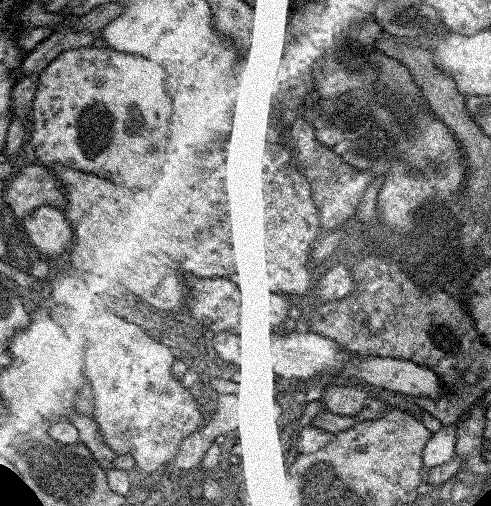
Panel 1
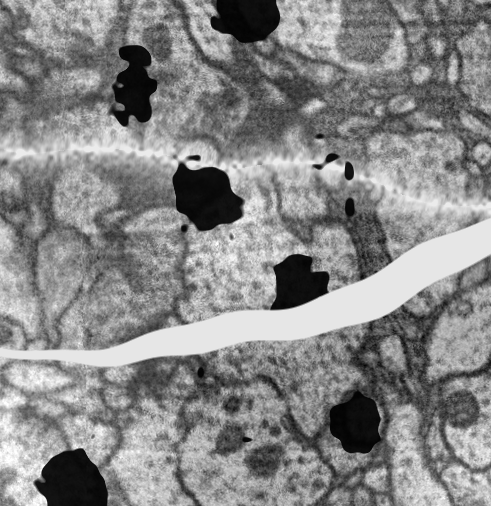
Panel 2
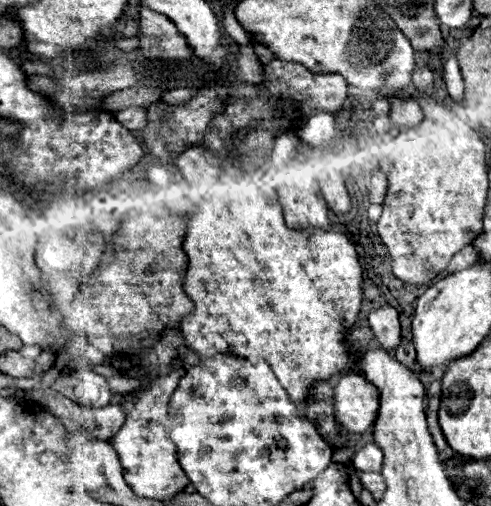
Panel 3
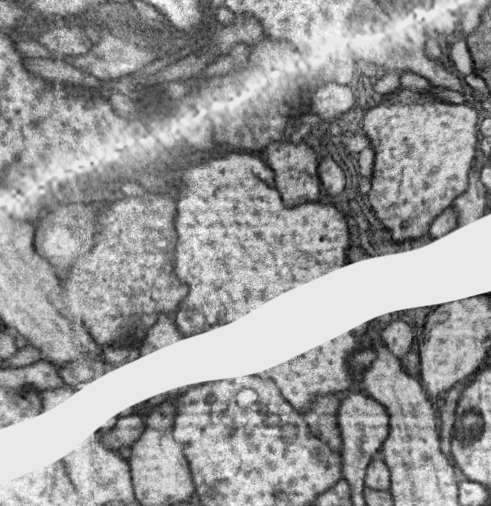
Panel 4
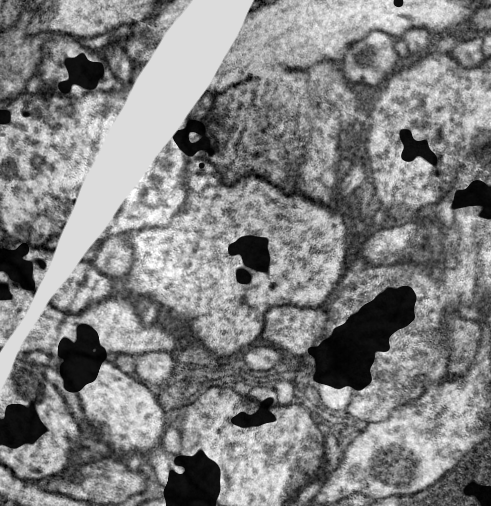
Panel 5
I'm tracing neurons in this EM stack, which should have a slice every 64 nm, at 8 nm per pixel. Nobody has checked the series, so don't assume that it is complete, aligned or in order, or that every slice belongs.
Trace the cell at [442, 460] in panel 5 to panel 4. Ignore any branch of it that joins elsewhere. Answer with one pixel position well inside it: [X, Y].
[323, 14]

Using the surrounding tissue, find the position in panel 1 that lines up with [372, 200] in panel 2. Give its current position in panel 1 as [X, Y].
[176, 352]

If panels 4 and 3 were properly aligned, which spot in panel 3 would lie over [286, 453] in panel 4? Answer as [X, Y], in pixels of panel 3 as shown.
[277, 439]

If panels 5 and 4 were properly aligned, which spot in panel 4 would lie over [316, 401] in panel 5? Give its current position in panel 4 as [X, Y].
[353, 111]

